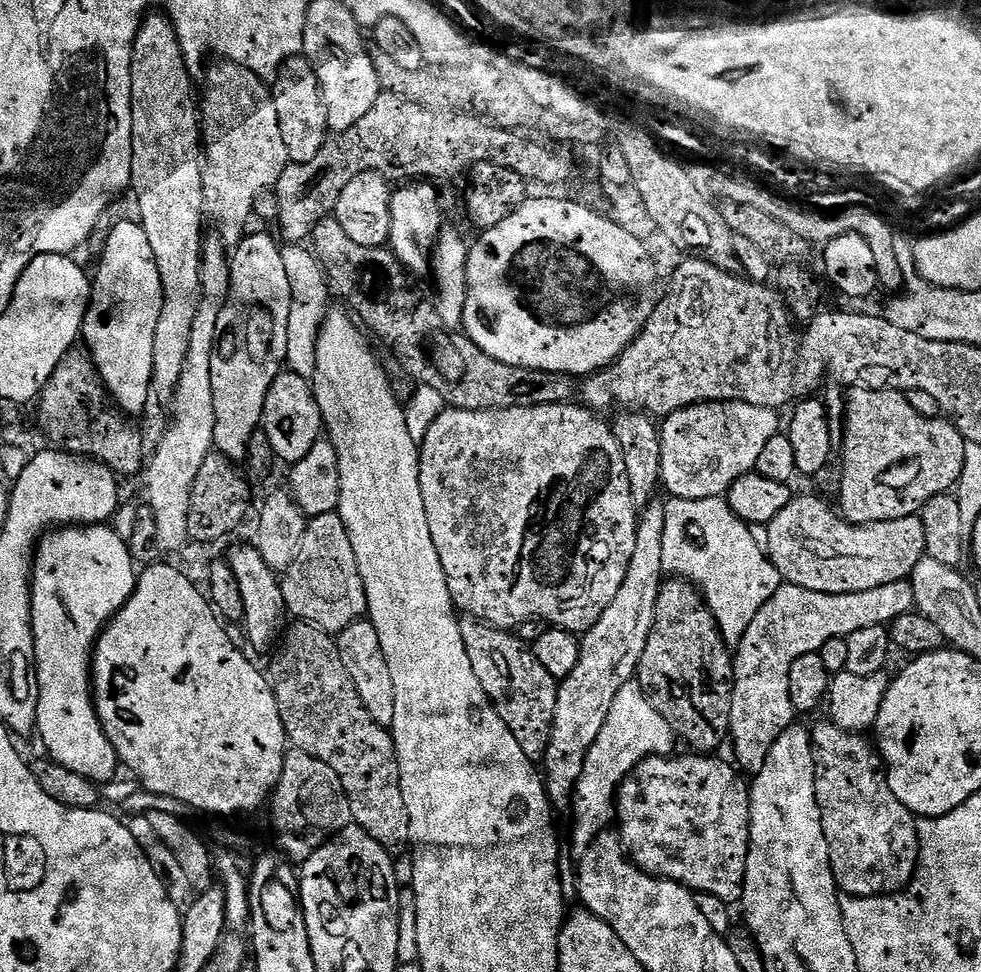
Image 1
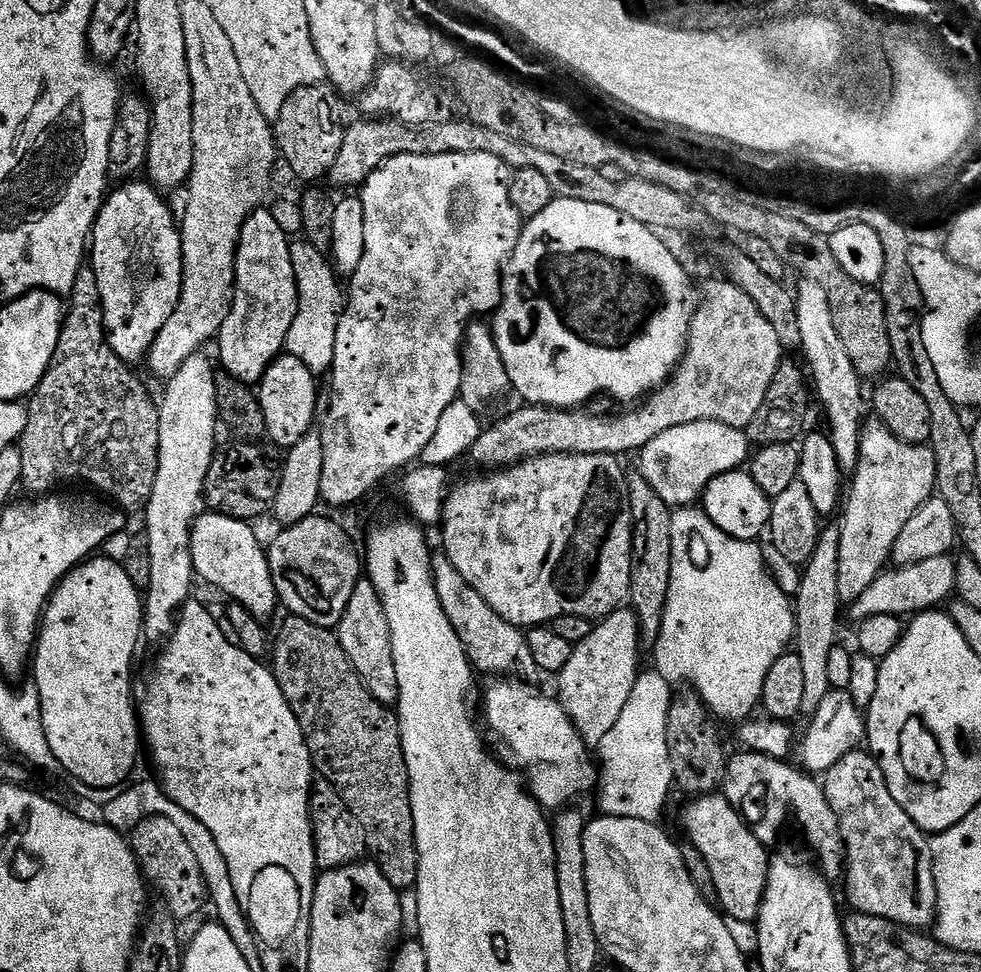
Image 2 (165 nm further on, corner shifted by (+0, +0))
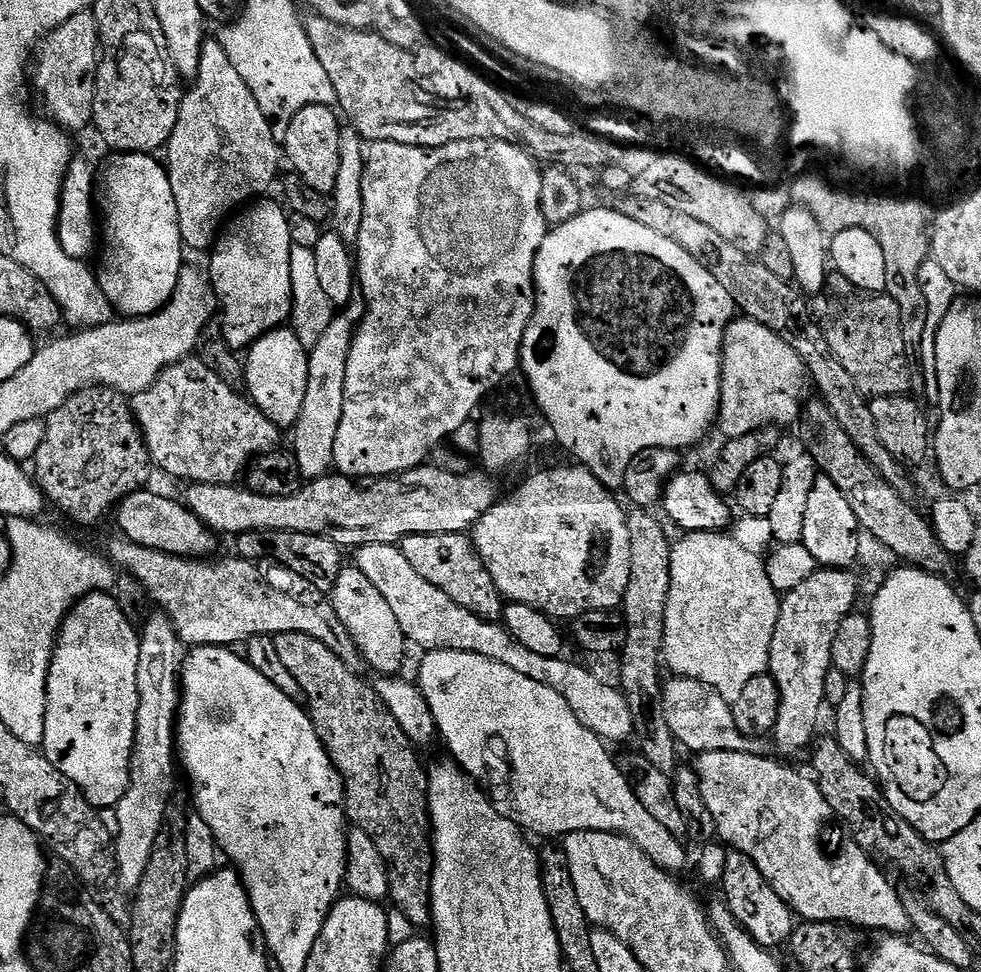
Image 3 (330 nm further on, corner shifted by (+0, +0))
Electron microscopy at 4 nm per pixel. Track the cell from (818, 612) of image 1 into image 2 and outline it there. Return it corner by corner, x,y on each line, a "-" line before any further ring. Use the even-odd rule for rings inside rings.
951,555
926,558
917,564
905,564
885,570
867,585
868,589
852,604
853,621
859,622
871,616
911,617
935,609
949,595
955,593
955,561

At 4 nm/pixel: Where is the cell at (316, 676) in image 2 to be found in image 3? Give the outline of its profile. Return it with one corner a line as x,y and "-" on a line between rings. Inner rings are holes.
283,632
272,637
274,647
278,649
278,658
282,658
286,670
290,670
290,678
294,678
294,682
298,682
298,686
302,688
304,695
303,703
306,705
308,716
312,720
314,730
318,734
318,738
322,742
322,746
326,750
326,754
332,760
336,771
340,773
340,779
344,782
344,806
346,816
349,821
352,820
357,829
366,834
370,834
370,838
374,838
374,846
378,846
378,854
382,854
382,858
386,862
386,870
388,871
388,895
395,911
406,914
406,918
410,918
410,922
414,926
420,924
427,925
432,918
432,858
433,853
430,851
430,817
428,815
428,773
425,765
420,765
420,760
416,757
418,752
417,745
413,744
412,739
398,726
398,722
394,722
394,718
388,712
388,707
380,701
380,697
376,694
376,689
371,683
367,684
359,675
359,671
354,670
350,666
346,666
346,662
342,662
342,658
338,658
338,654
334,654
334,650
330,650
330,646
322,646
322,642
318,642
318,638
310,638
310,634
294,634
293,632

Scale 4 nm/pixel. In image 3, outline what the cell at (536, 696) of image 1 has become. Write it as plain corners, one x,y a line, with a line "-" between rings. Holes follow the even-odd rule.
465,533
454,534
414,534
401,540
400,552
406,554
406,562
431,582
438,586
442,594
450,594
458,606
478,614
478,618
499,621
504,615
505,599
500,595
498,586
494,586
494,578
490,578
490,570
480,561
476,547

